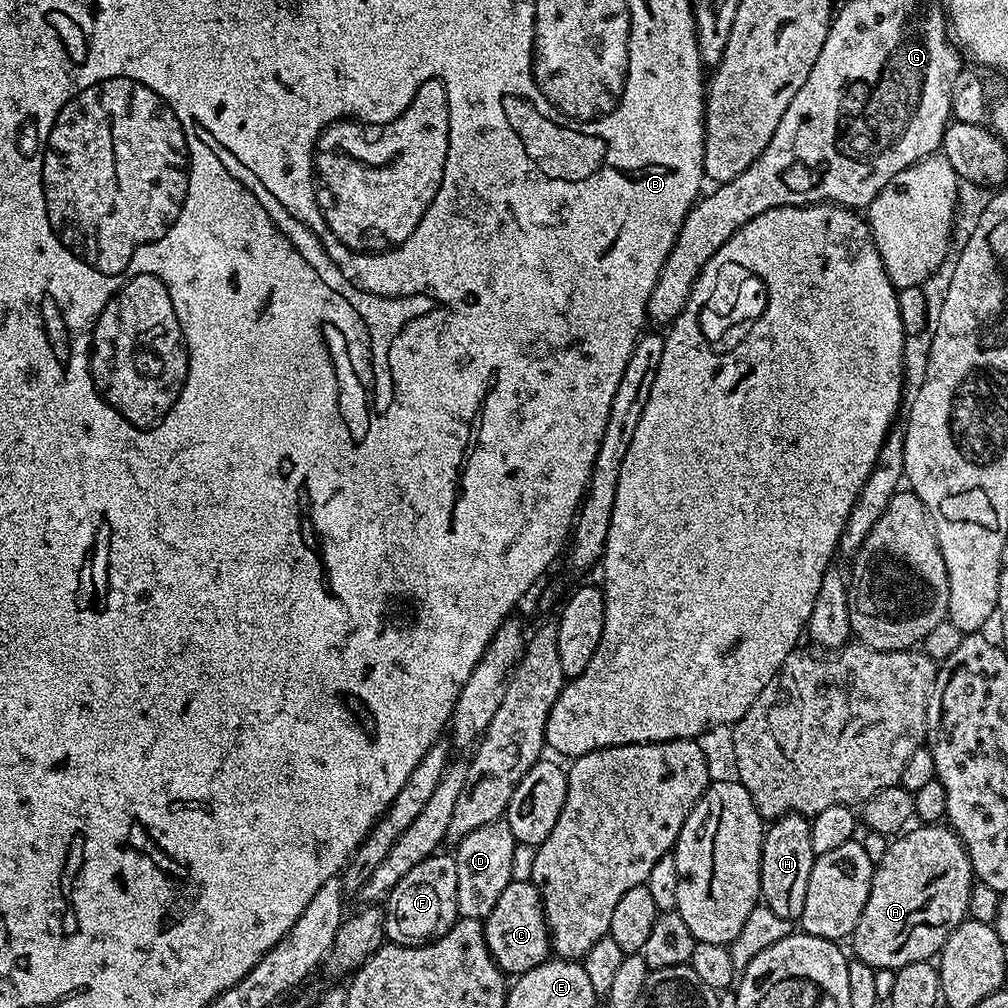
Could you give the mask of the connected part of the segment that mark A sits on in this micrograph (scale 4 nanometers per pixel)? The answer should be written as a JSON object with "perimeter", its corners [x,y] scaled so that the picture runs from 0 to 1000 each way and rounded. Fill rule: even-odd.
{"perimeter":[[[918,816],[909,820],[890,828],[882,836],[878,849],[866,864],[863,891],[843,930],[845,940],[849,943],[846,944],[848,951],[868,961],[888,962],[903,954],[924,953],[936,940],[938,931],[942,931],[944,924],[960,909],[966,870],[959,841],[947,825],[936,816]]]}

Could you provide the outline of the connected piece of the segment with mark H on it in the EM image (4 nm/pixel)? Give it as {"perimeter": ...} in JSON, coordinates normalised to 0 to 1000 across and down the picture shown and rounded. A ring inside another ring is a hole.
{"perimeter":[[[784,806],[761,818],[754,848],[754,893],[775,911],[790,915],[800,899],[800,875],[804,875],[807,847],[803,811]]]}

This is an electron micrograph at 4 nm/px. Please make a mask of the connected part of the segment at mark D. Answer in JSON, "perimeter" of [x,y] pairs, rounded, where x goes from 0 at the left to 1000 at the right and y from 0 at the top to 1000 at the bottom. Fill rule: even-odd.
{"perimeter":[[[497,812],[474,823],[466,823],[451,838],[450,848],[454,859],[454,906],[461,913],[479,914],[490,903],[490,895],[498,888],[498,883],[508,874],[506,859],[510,857],[512,832],[503,813]]]}

